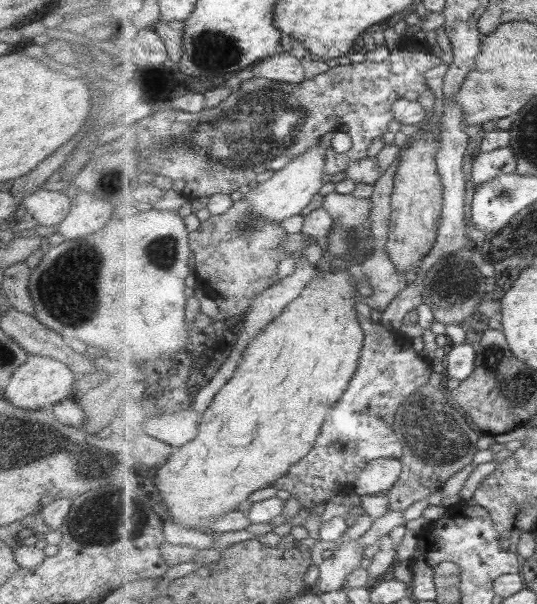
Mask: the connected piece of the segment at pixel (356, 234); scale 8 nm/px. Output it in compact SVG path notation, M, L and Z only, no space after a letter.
M337 191L325 196L324 206L331 211L335 219L335 231L329 236L328 251L340 256L347 264L361 265L374 252L374 234L370 215L373 202L371 199L360 199L354 194L344 195Z

